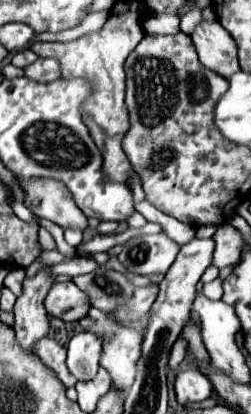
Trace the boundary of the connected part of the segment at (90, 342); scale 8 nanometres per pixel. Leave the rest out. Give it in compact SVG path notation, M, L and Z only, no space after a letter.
M77 333L67 343L67 367L77 381L91 381L97 375L101 341L93 333Z

